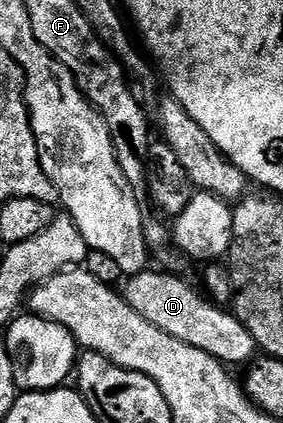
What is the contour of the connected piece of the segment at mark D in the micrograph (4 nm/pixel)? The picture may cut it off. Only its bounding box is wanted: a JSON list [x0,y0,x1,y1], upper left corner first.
[123,269,258,367]

